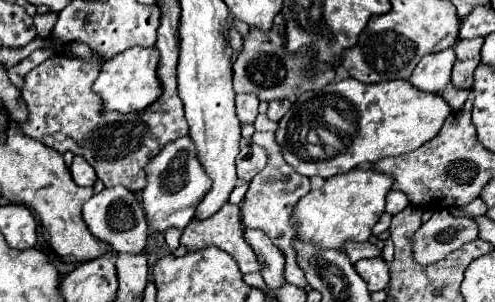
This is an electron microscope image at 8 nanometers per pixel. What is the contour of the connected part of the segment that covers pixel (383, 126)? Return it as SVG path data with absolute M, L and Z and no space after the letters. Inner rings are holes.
M345 78L339 82L327 84L319 92L307 92L299 96L299 100L289 108L287 116L283 116L283 122L279 122L279 128L275 132L277 144L283 150L285 160L295 168L295 172L311 178L311 176L321 176L321 178L331 178L341 172L349 172L361 162L371 162L375 164L381 158L387 156L401 156L405 152L413 152L431 138L435 138L445 122L445 118L453 112L453 108L447 104L447 100L441 94L429 94L417 90L411 82L407 80L387 80L379 84L363 84L355 78ZM319 128L335 128L337 140L329 140L331 146L329 150L317 150L317 130Z

